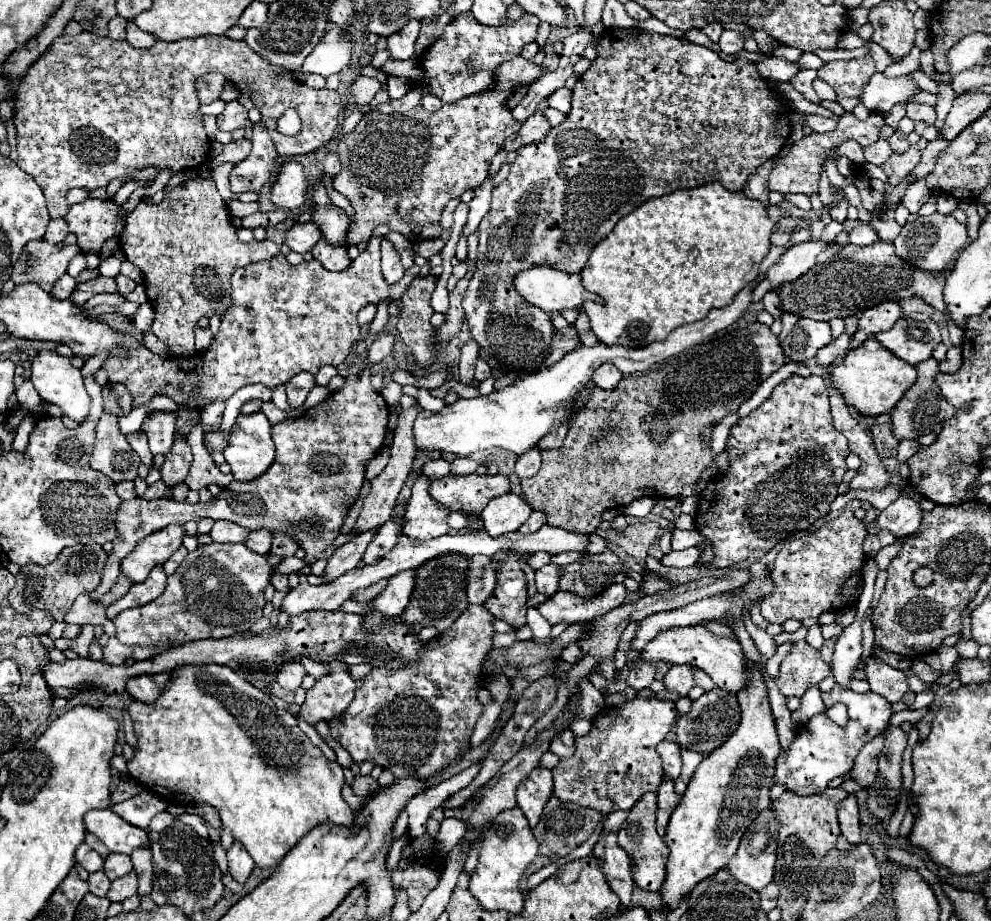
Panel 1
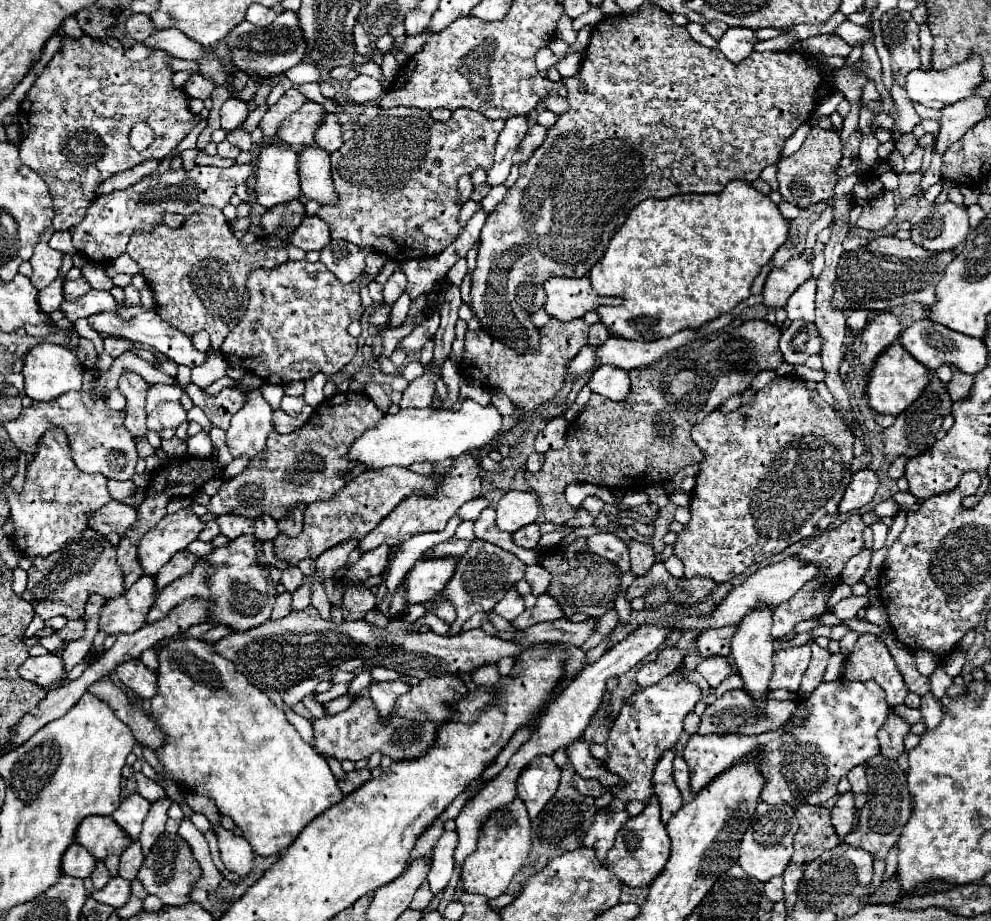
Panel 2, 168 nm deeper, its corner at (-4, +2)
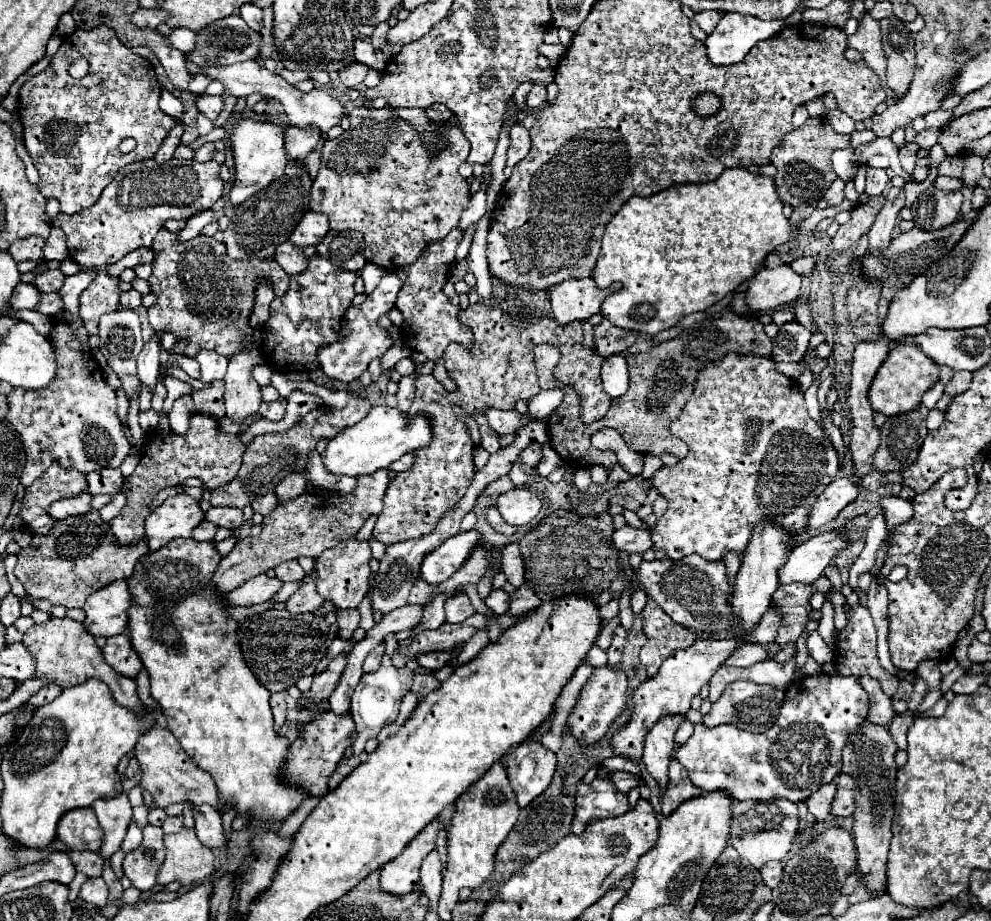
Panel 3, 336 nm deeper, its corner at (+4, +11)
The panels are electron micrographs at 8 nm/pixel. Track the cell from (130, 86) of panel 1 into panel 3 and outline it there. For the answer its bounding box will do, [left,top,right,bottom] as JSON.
[20,25,176,215]

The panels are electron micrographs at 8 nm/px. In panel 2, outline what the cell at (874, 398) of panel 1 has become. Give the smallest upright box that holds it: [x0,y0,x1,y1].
[866,342,932,416]

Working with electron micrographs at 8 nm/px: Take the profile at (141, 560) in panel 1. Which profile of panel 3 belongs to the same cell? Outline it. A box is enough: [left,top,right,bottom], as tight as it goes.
[146,493,204,551]

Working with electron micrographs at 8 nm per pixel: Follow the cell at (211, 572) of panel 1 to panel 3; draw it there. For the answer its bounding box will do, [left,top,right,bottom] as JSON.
[228,575,282,605]

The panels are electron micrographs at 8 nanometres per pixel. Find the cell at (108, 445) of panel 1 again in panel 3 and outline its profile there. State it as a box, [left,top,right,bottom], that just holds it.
[6,311,130,487]

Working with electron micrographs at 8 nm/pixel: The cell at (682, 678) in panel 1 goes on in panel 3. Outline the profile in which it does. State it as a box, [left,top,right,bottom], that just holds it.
[726,645,768,667]

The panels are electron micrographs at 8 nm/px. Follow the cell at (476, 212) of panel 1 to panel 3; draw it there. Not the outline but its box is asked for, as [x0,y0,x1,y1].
[396,229,474,361]

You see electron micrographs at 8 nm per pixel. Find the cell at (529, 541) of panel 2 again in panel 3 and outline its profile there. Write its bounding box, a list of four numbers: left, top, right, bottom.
[484,505,516,535]

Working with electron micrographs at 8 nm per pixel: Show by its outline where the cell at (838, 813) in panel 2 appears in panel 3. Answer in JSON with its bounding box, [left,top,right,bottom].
[804,783,836,821]

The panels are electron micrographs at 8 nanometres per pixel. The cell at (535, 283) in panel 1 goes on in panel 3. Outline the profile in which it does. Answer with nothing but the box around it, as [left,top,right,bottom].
[550,279,622,325]

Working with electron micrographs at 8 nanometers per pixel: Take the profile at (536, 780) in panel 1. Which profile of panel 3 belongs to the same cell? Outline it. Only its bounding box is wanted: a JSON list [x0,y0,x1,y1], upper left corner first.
[504,739,556,807]

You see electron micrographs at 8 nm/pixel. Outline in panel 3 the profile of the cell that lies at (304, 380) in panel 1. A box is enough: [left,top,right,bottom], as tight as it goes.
[258,399,286,421]

